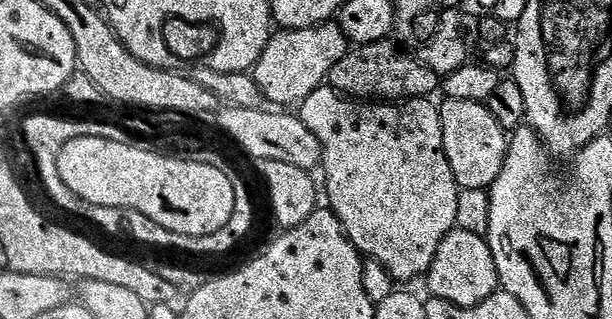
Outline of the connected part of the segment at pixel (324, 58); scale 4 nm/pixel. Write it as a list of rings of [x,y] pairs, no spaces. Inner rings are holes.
[[[331,21],[319,27],[308,29],[278,29],[271,34],[264,53],[252,68],[256,85],[262,90],[262,98],[267,104],[278,109],[290,109],[301,105],[310,94],[329,80],[332,69],[340,57],[351,49],[351,42],[346,38],[341,26]]]

